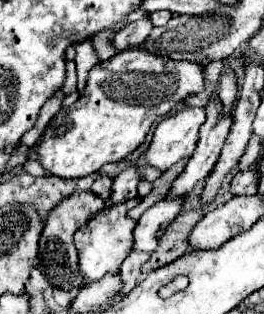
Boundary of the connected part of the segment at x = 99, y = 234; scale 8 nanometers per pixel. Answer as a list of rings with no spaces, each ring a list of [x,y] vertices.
[[[137,196],[127,202],[113,204],[111,208],[97,212],[83,228],[79,228],[75,232],[75,246],[79,246],[79,268],[87,282],[99,280],[99,278],[103,278],[103,274],[109,274],[109,272],[119,272],[119,266],[131,252],[133,228],[137,224],[133,218],[127,216],[127,210],[137,206],[139,202],[141,202],[141,198]]]

